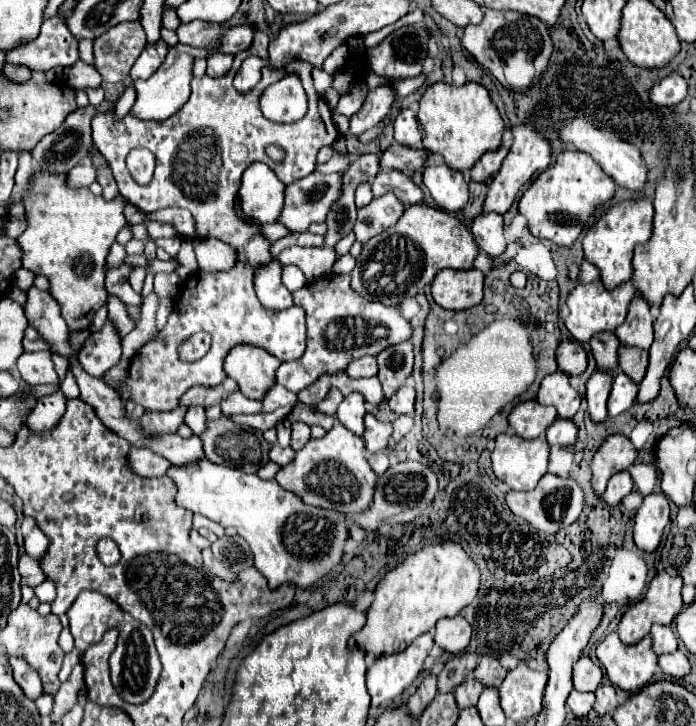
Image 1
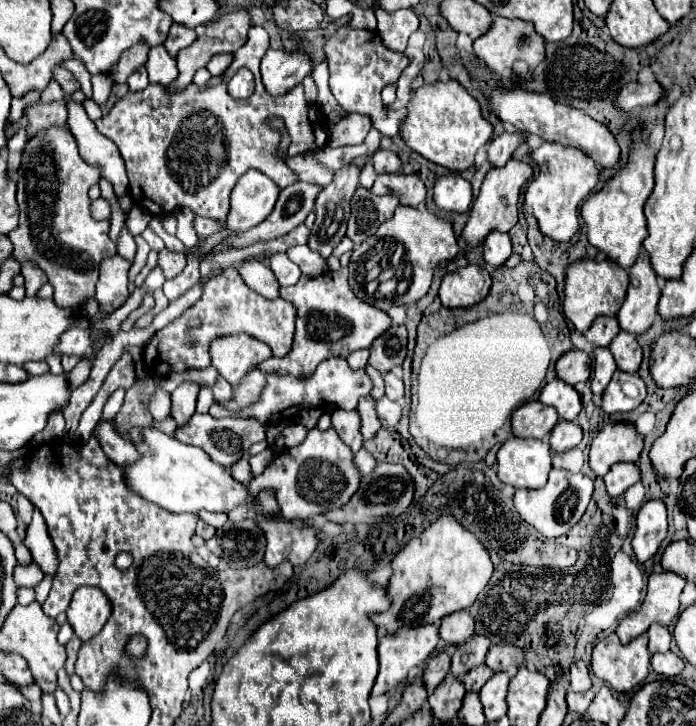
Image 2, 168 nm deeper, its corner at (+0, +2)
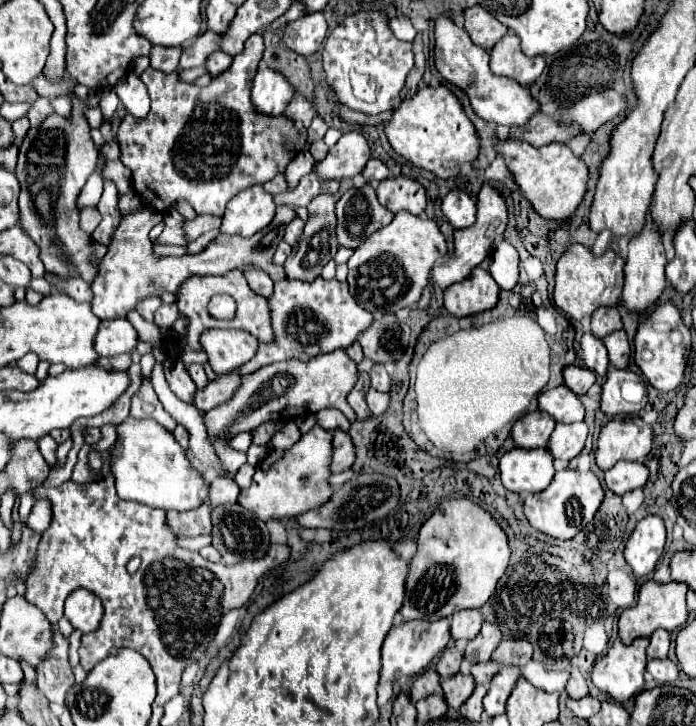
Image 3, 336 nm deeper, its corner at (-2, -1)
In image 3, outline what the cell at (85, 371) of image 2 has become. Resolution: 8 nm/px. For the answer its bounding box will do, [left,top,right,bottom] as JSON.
[98,354,132,370]

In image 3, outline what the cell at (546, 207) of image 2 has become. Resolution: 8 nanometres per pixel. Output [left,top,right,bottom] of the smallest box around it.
[496,140,588,220]

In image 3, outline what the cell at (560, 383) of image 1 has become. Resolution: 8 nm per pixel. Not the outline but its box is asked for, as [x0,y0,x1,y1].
[538,386,584,424]

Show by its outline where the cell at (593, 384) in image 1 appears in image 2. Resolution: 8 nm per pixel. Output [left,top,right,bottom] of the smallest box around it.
[592,347,616,399]

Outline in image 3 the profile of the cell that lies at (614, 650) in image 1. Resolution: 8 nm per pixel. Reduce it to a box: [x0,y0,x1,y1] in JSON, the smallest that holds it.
[590,638,648,702]

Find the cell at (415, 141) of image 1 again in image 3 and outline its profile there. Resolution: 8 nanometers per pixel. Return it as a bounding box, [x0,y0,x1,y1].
[324,10,414,114]

